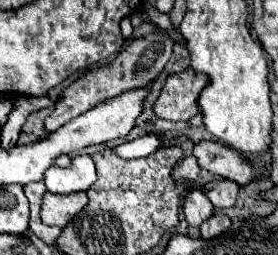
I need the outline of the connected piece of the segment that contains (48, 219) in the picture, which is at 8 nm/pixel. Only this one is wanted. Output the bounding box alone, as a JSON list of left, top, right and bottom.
[40,193,88,227]

